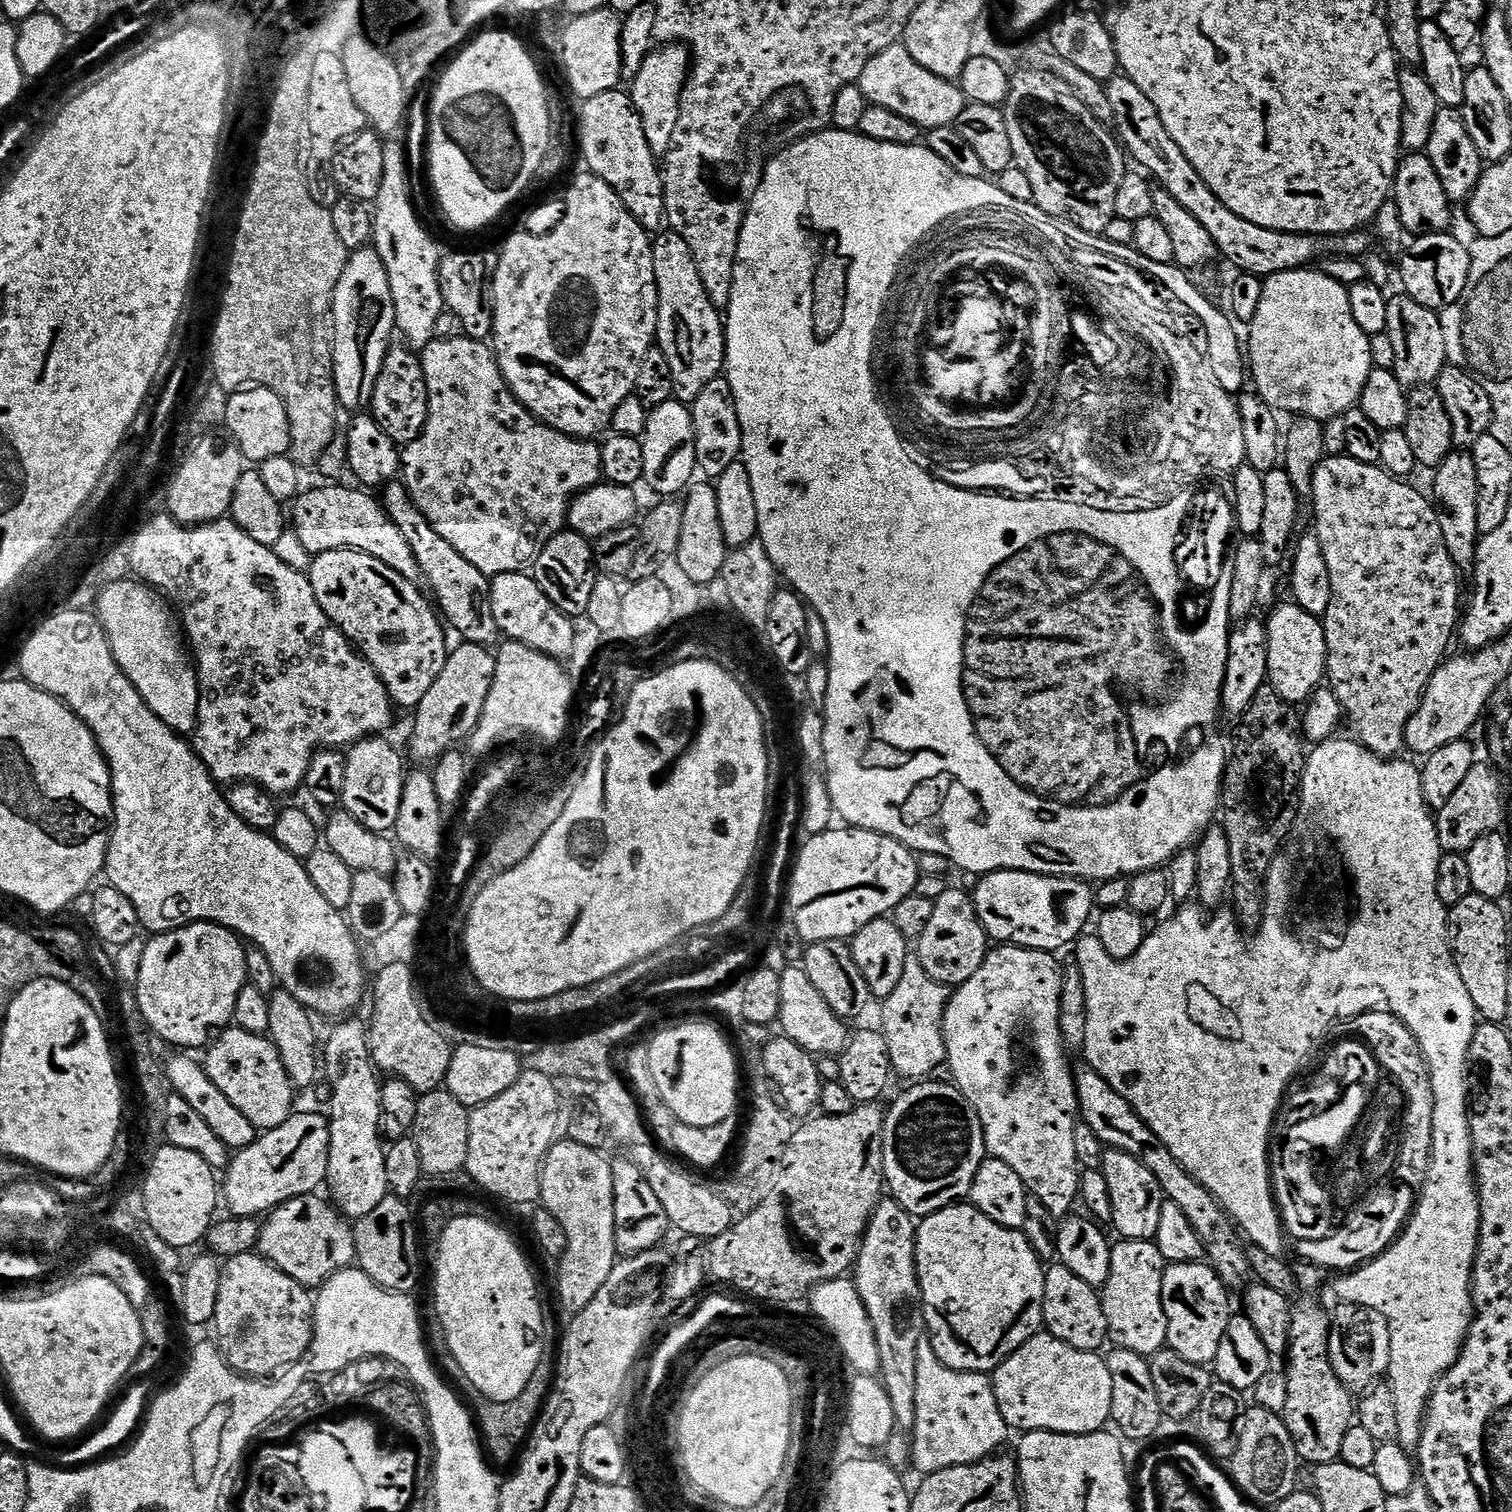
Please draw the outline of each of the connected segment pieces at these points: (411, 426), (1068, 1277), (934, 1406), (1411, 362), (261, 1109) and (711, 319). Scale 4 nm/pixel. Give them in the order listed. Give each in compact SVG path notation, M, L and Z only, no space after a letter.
M407 346L399 347L389 347L382 362L378 382L374 382L370 415L376 419L378 426L382 426L382 430L386 430L388 437L397 446L407 446L423 433L427 421L427 384L420 356Z
M1053 1263L1044 1274L1044 1328L1054 1338L1066 1342L1066 1346L1074 1346L1074 1350L1100 1352L1103 1344L1110 1340L1106 1310L1100 1301L1100 1292L1090 1286L1090 1282L1082 1282L1074 1270L1065 1264Z
M924 1339L918 1346L918 1406L916 1421L910 1433L912 1439L912 1464L920 1474L946 1470L950 1466L973 1464L999 1453L1008 1440L1010 1429L998 1410L998 1398L994 1398L991 1375L982 1372L959 1372L943 1364L934 1354L932 1341Z
M1407 293L1398 294L1391 295L1387 304L1386 333L1394 347L1393 372L1406 388L1433 385L1441 370L1448 364L1448 337L1442 331L1439 313L1435 309L1422 306Z
M229 1026L203 1053L202 1063L210 1082L214 1082L214 1086L218 1086L218 1090L222 1090L222 1094L226 1094L226 1098L230 1098L230 1102L234 1102L234 1106L250 1118L257 1130L282 1126L282 1122L294 1114L292 1083L286 1074L286 1066L282 1066L278 1050L267 1036Z
M664 230L660 234L660 237L652 240L654 274L658 286L658 326L655 343L670 361L670 374L674 374L673 397L690 406L694 398L702 394L702 389L725 371L726 324L722 319L721 309L716 308L710 298L706 298L706 286L702 286L702 278L698 278L698 266L694 266L694 254L690 254L690 246L686 246L686 241L677 232Z

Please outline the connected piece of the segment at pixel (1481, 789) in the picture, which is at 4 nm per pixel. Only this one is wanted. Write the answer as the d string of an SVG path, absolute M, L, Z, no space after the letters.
M1477 762L1466 774L1462 786L1454 790L1450 802L1442 806L1435 813L1436 833L1441 849L1448 854L1466 854L1478 838L1482 838L1488 832L1501 831L1500 823L1504 820L1504 784L1500 776L1484 762Z

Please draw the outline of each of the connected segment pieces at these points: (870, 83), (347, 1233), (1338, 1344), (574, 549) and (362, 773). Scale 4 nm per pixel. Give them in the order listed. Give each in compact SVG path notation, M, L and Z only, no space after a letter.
M903 42L891 44L882 54L870 58L858 83L871 107L894 110L894 114L902 114L902 118L914 122L922 130L953 127L966 103L957 81L938 78L938 74L930 74L926 66L918 66Z
M320 1194L294 1198L272 1209L260 1224L259 1255L309 1290L319 1289L331 1276L356 1264L353 1225L323 1198Z
M1343 1302L1335 1306L1336 1313L1331 1313L1328 1330L1328 1357L1342 1386L1353 1394L1363 1394L1388 1375L1390 1326L1387 1318L1370 1306Z
M571 530L558 533L536 555L530 568L530 575L538 582L538 590L542 590L542 594L546 594L546 598L562 614L569 618L586 616L590 594L593 593L598 573L595 564L592 563L592 545L585 537L579 536L578 533Z
M384 738L360 740L347 749L344 757L346 782L342 786L340 804L366 830L388 834L393 831L400 817L402 794L404 793L405 757L395 752Z

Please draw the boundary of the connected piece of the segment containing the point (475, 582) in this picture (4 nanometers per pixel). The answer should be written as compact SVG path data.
M393 482L387 485L382 492L382 503L394 526L398 526L398 530L410 544L410 550L414 550L414 558L418 558L418 566L424 575L423 583L432 587L431 595L434 597L435 607L446 621L447 627L451 631L453 628L460 635L461 641L485 646L495 645L500 631L490 619L488 610L489 577L484 576L478 566L470 566L470 562L466 562L466 558L458 554L458 550L454 550L454 546L446 542L446 538L433 530L427 518L414 506L403 483Z

